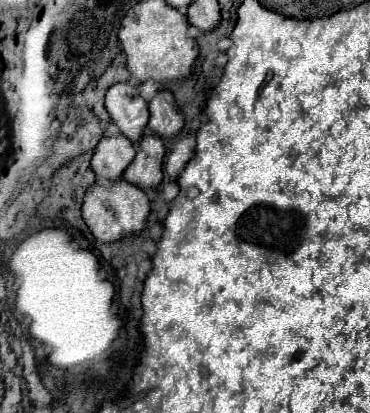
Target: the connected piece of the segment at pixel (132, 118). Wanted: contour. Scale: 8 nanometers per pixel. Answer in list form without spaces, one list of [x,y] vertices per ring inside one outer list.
[[[134,82],[114,84],[106,92],[106,110],[118,130],[132,142],[140,142],[150,118],[148,102],[140,96]]]

